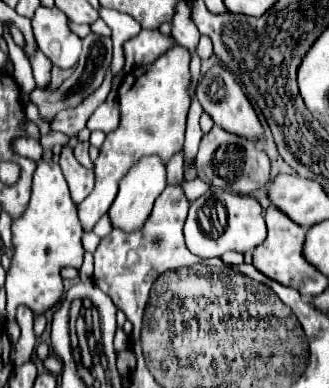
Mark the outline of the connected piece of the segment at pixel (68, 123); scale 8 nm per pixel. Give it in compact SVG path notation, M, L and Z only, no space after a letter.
M107 68L107 74L103 78L103 84L99 86L99 90L95 90L95 94L87 96L85 102L81 102L81 106L75 106L75 108L65 108L57 114L57 120L51 122L51 128L53 130L61 130L65 132L67 136L73 136L77 134L79 130L85 128L89 116L95 112L95 108L107 98L111 90L111 68Z

